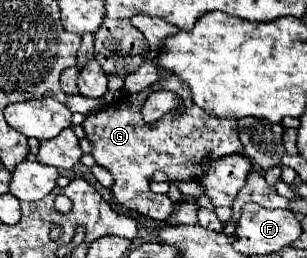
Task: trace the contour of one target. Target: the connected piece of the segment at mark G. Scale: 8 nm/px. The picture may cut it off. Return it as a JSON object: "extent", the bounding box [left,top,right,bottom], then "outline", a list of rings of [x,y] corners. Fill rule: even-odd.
{"extent":[82,73,242,221],"outline":[[[172,73],[160,75],[156,83],[142,89],[136,95],[122,95],[110,105],[104,105],[100,113],[92,113],[82,123],[86,139],[92,143],[92,157],[96,159],[96,165],[104,167],[114,177],[112,193],[118,199],[118,203],[130,211],[142,213],[156,221],[166,221],[170,213],[174,211],[174,205],[168,195],[156,195],[148,189],[148,179],[154,171],[164,171],[170,177],[170,183],[182,179],[182,181],[194,181],[194,175],[200,173],[202,161],[212,161],[224,155],[240,153],[242,143],[238,139],[238,121],[236,119],[220,119],[208,115],[204,109],[198,109],[198,105],[192,103],[190,89],[180,77],[174,77]],[[158,89],[174,91],[186,107],[184,115],[166,115],[158,123],[144,123],[140,109],[144,99]]]}

